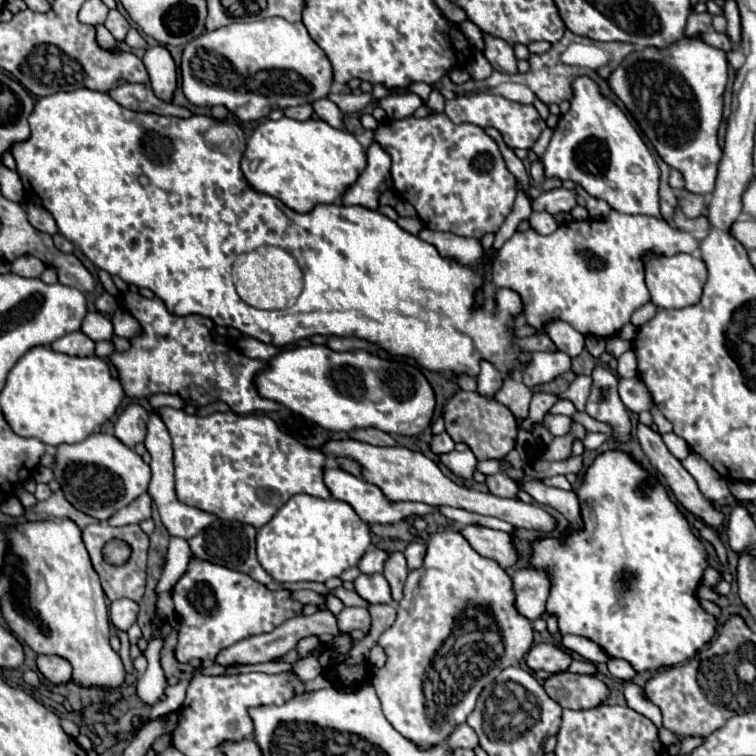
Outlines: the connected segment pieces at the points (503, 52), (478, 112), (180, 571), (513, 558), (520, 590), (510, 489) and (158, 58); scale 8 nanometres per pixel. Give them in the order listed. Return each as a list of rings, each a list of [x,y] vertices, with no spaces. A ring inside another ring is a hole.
[[[485,34],[485,52],[483,54],[485,54],[485,58],[489,60],[489,64],[497,72],[505,72],[505,74],[515,74],[517,72],[515,52],[501,38],[491,38],[489,34]]]
[[[465,94],[465,96],[457,96],[455,100],[447,100],[445,114],[455,124],[471,122],[481,128],[487,128],[487,126],[497,128],[509,148],[527,148],[527,150],[533,148],[533,144],[541,136],[541,130],[545,128],[545,120],[539,116],[535,106],[517,104],[503,96],[493,96],[493,94]]]
[[[171,538],[169,550],[167,550],[167,564],[163,568],[163,574],[157,584],[157,592],[171,592],[175,582],[187,572],[187,566],[191,562],[191,548],[183,538]]]
[[[467,524],[459,528],[467,542],[481,554],[499,562],[505,570],[517,562],[517,552],[511,544],[511,536],[501,530],[493,530],[481,524]]]
[[[515,570],[513,572],[513,592],[515,592],[515,608],[527,620],[535,622],[545,612],[545,600],[549,596],[549,580],[541,570]]]
[[[503,472],[493,474],[493,476],[487,476],[487,482],[485,484],[487,484],[489,492],[495,494],[495,496],[501,496],[501,498],[517,498],[517,492],[519,492],[517,484],[509,476],[505,476]]]
[[[161,44],[151,46],[151,48],[147,48],[143,62],[151,76],[149,86],[155,92],[155,96],[165,102],[171,102],[171,96],[177,88],[177,66],[175,66],[169,50]]]

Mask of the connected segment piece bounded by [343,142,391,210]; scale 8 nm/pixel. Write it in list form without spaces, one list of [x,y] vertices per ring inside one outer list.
[[[373,142],[367,150],[367,168],[357,178],[353,186],[343,196],[345,206],[363,206],[369,210],[379,208],[379,196],[391,186],[391,158],[389,154]]]

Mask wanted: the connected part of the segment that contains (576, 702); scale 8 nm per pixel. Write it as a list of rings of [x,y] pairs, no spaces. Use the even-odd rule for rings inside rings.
[[[553,674],[545,680],[545,692],[563,708],[591,710],[609,698],[609,688],[597,676]]]

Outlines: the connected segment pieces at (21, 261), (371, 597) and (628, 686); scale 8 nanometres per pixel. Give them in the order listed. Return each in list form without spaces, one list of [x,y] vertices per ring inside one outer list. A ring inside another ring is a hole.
[[[21,256],[15,262],[11,262],[11,270],[25,278],[39,278],[45,270],[45,264],[35,256]]]
[[[361,574],[355,582],[355,592],[371,604],[391,604],[391,590],[383,574]]]
[[[625,682],[625,700],[629,708],[647,716],[657,728],[661,726],[661,710],[643,694],[643,690],[635,682]]]

